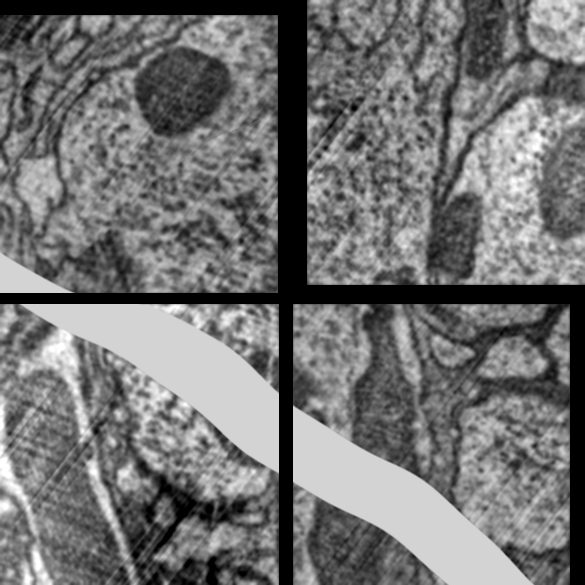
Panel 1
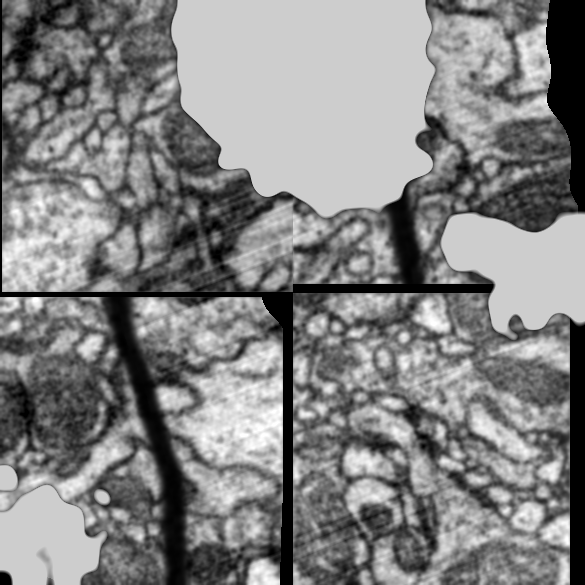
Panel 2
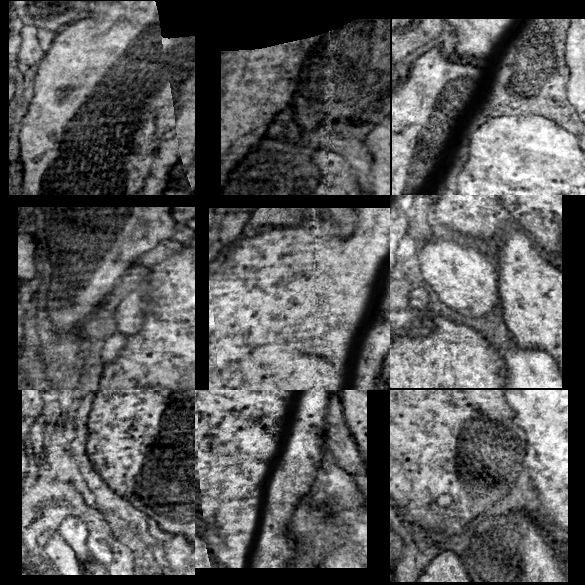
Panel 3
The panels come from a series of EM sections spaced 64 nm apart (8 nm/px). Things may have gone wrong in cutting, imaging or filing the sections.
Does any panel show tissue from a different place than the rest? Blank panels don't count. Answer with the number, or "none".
2

